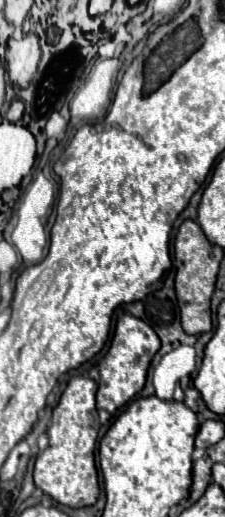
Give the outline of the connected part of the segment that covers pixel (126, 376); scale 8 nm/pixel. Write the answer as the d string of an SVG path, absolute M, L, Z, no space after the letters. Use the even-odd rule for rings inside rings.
M125 314L115 324L115 334L109 346L109 352L99 362L99 384L97 389L97 409L107 410L109 414L121 410L127 402L131 402L143 388L147 378L147 368L155 352L159 350L161 342L153 328L143 320Z

